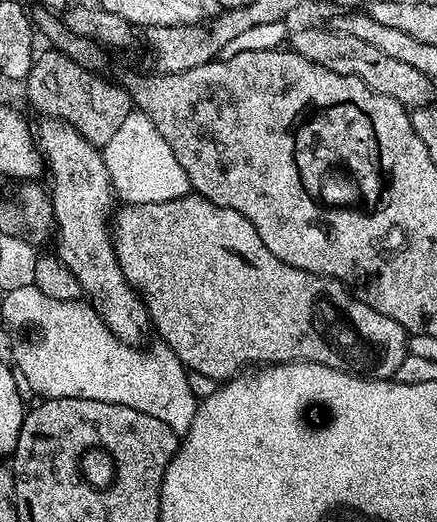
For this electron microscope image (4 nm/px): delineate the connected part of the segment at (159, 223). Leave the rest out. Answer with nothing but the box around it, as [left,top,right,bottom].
[111,192,409,380]

